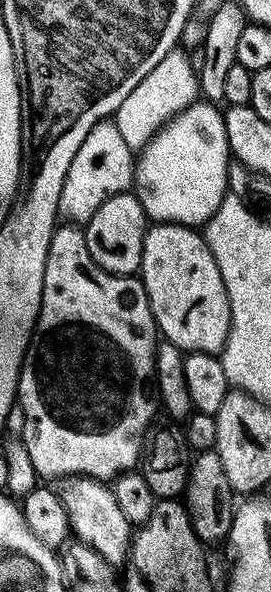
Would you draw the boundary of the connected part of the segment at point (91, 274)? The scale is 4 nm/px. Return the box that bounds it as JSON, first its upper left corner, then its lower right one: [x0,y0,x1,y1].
[16,222,160,482]

